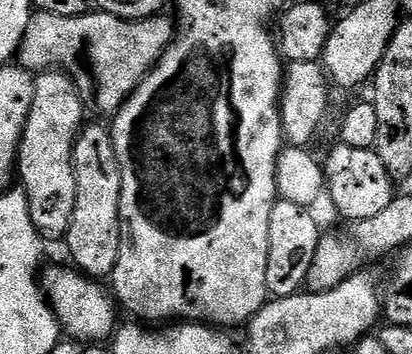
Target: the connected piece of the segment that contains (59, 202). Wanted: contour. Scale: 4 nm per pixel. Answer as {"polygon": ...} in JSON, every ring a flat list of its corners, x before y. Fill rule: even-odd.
{"polygon":[[43,70,35,77,32,108,18,144,16,174,22,177,20,189,28,200,32,224,44,240,65,239,76,208,74,142,84,122,82,109,82,96,69,74,63,74,60,70]]}

